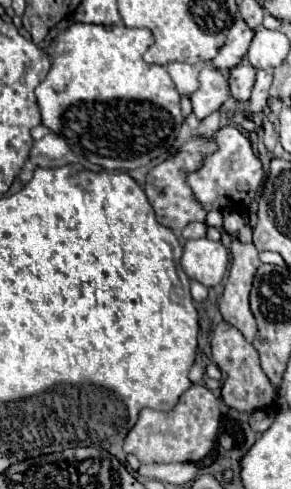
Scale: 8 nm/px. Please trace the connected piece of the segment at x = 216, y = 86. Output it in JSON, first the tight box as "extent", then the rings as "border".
{"extent":[190,66,230,120],"border":[[[204,66],[200,70],[200,88],[190,96],[192,108],[198,120],[216,112],[230,98],[230,86],[222,72]]]}

